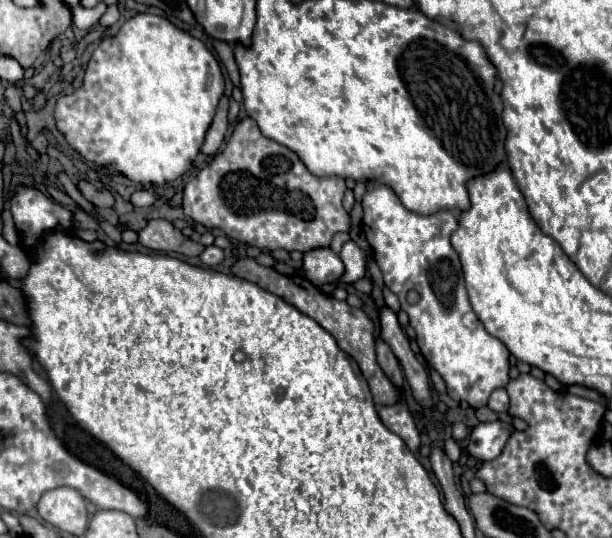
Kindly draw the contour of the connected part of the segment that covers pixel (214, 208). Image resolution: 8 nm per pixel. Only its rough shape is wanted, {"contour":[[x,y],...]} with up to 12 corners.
{"contour":[[240,119],[184,213],[306,253],[350,231],[344,179]]}

